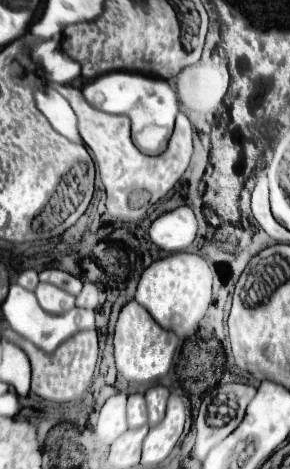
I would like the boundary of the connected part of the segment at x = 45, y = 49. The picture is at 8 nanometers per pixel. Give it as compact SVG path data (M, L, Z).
M46 40L32 48L32 58L46 70L46 78L58 84L68 84L80 74L80 64L62 52L60 42Z

